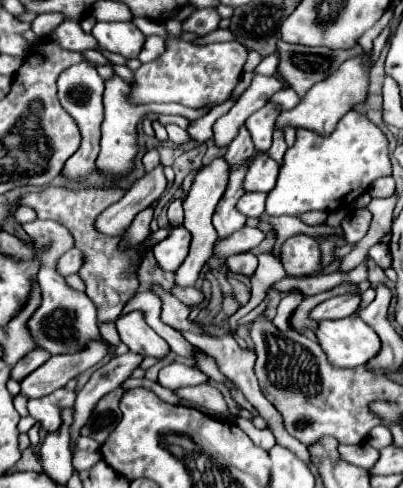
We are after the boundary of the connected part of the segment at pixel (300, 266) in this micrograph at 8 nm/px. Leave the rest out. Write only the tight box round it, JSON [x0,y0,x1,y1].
[282,234,322,276]

